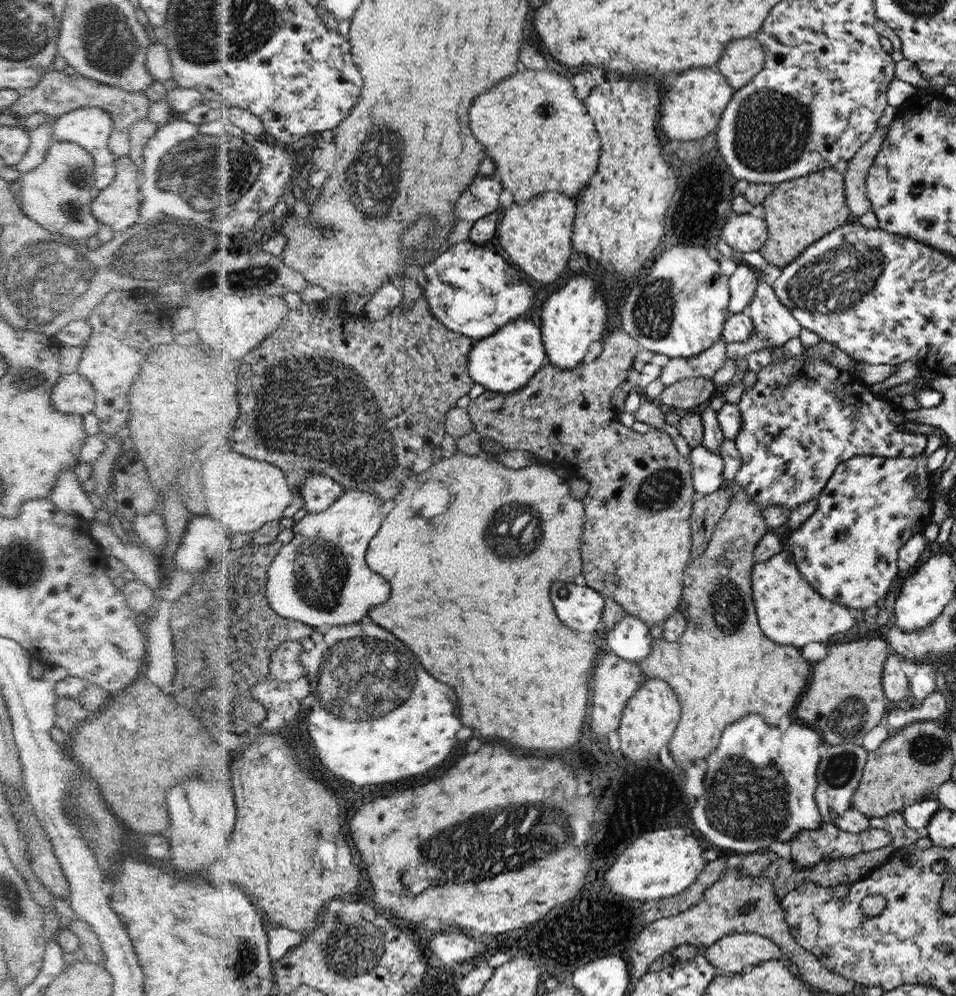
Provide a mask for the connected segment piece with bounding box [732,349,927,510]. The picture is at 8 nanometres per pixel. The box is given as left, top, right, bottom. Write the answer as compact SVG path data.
M806 349L805 352L798 356L784 356L784 362L780 364L770 363L760 371L757 375L758 382L756 385L750 391L745 390L737 403L738 408L741 410L740 414L742 414L742 428L733 441L741 456L741 467L736 473L734 484L732 484L734 488L742 487L744 490L747 490L750 498L754 499L757 505L760 505L762 508L772 505L784 505L789 510L792 510L802 503L818 498L822 489L828 484L829 478L836 472L837 465L849 458L864 455L882 455L886 458L910 458L924 452L927 442L926 435L903 430L903 423L908 423L908 419L904 417L904 409L900 403L890 403L884 396L874 396L868 390L868 384L862 385L862 388L860 388L858 380L846 380L842 384L840 376L842 376L842 372L838 368L834 368L832 364L828 364L827 361L808 359L806 357Z

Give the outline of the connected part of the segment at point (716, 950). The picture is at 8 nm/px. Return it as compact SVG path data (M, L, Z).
M754 933L726 935L713 945L704 947L702 953L722 974L748 972L750 968L758 963L772 959L781 959L781 950L776 942Z

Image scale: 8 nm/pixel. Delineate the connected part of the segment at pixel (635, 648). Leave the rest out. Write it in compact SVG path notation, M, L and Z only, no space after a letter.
M625 615L612 631L608 631L605 640L608 643L606 649L630 662L646 660L653 649L653 638L648 625L642 619L630 615Z

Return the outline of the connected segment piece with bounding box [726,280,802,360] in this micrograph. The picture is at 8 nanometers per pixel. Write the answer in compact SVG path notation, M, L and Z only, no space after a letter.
M760 281L756 287L755 295L748 306L748 315L751 317L754 330L753 335L744 342L726 342L726 355L731 359L747 359L748 354L777 346L783 346L790 338L796 338L802 330L801 324L792 316L792 313L777 299L774 289L766 282Z

